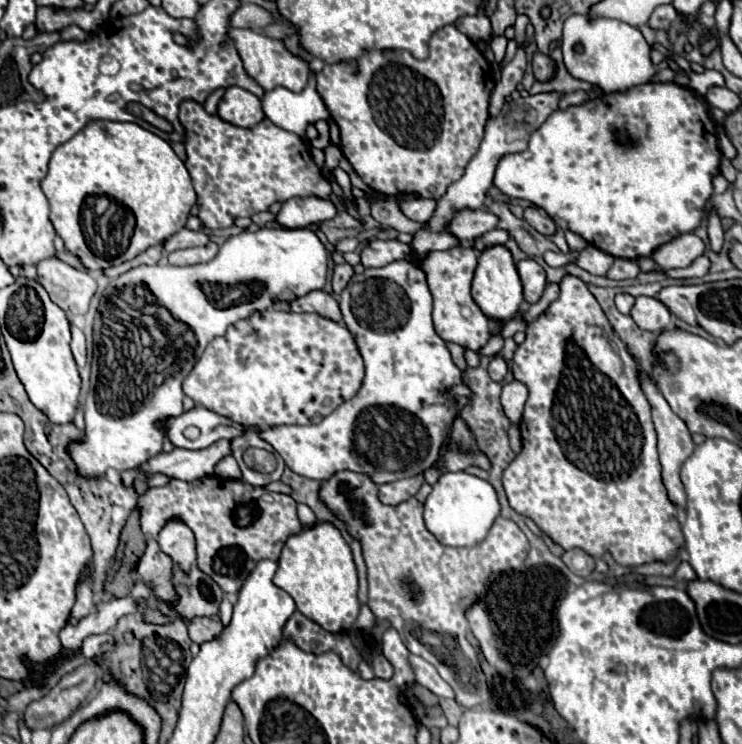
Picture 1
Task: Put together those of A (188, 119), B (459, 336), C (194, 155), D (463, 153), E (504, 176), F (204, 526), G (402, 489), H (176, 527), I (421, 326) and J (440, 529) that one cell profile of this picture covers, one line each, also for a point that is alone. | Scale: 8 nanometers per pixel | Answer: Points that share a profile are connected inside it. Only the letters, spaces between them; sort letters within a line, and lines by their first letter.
A C
B
D
E
F
G
H
I
J

